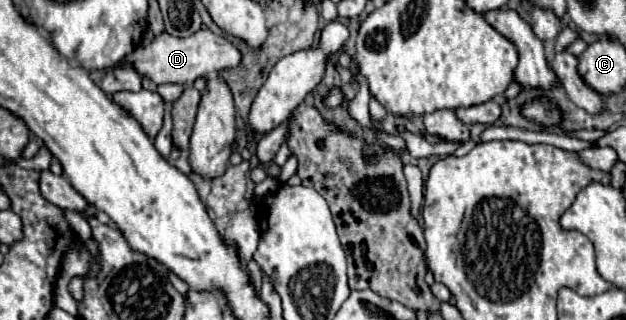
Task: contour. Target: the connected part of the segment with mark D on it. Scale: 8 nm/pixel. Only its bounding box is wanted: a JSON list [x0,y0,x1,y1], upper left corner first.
[123,29,241,85]

